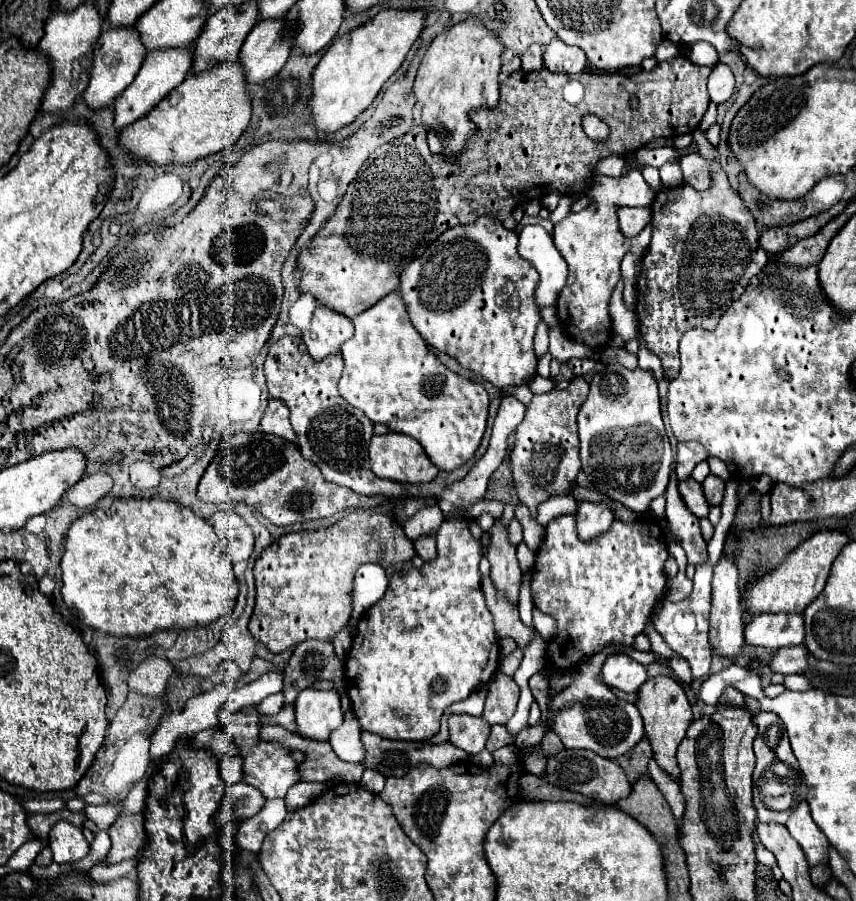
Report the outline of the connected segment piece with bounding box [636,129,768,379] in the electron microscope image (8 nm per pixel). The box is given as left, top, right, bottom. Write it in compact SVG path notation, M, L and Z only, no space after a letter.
M696 129L692 133L692 145L696 151L712 165L712 185L708 191L696 191L690 185L680 185L676 189L662 189L652 209L652 239L642 255L642 271L638 277L638 303L636 315L640 321L640 335L648 351L658 355L664 367L666 379L678 377L680 355L678 355L678 341L686 333L686 329L700 327L700 329L716 329L722 313L728 311L728 305L736 297L740 297L746 287L750 285L752 277L756 277L768 263L768 253L758 243L758 229L754 217L744 207L738 193L730 187L726 173L722 171L716 159L716 147L706 139L706 133Z

